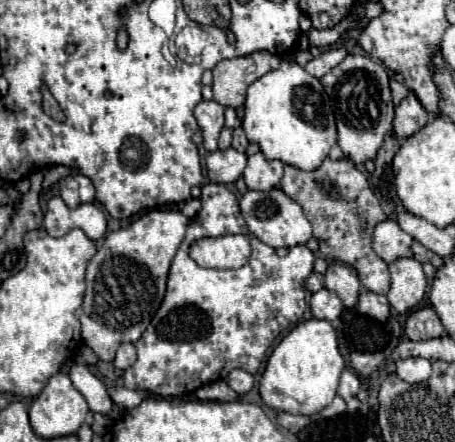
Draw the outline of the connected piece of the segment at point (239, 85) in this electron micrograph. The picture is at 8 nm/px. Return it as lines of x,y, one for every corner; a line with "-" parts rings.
267,51
223,59
213,69
213,99
225,105
243,105
247,87
277,67
277,55

